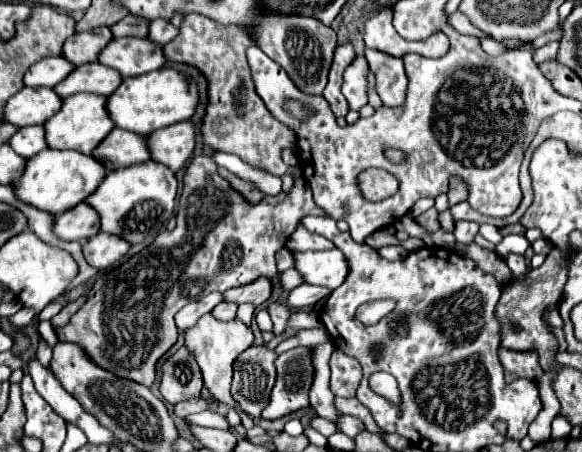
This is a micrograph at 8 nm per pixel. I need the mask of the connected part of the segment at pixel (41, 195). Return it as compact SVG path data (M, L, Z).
M46 148L28 160L24 176L16 182L16 194L20 200L58 216L74 208L76 204L84 202L84 198L88 198L88 194L92 194L92 190L100 186L104 176L106 176L106 166L94 156L78 154L76 150Z

